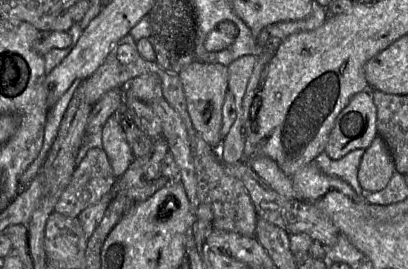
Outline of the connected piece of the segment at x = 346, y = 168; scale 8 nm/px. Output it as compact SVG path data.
M354 149L339 159L332 159L326 151L315 159L315 165L325 174L347 182L357 194L362 195L363 188L358 181L358 169L365 149Z

